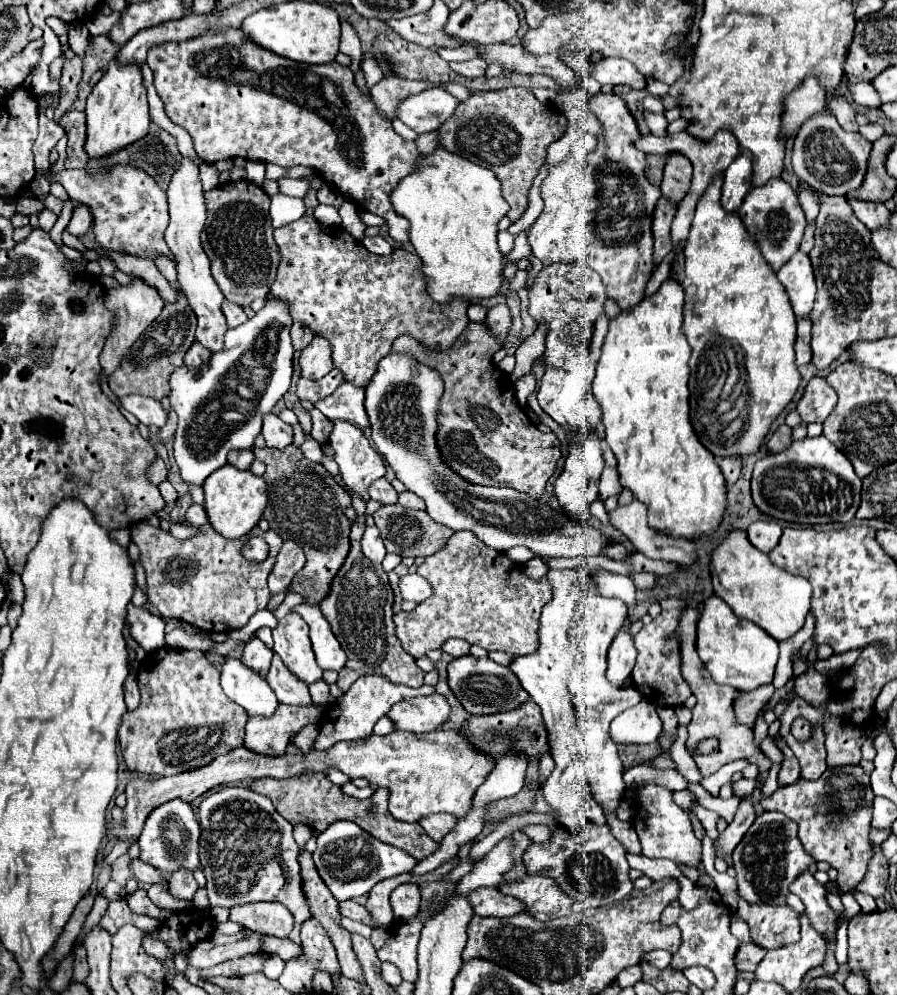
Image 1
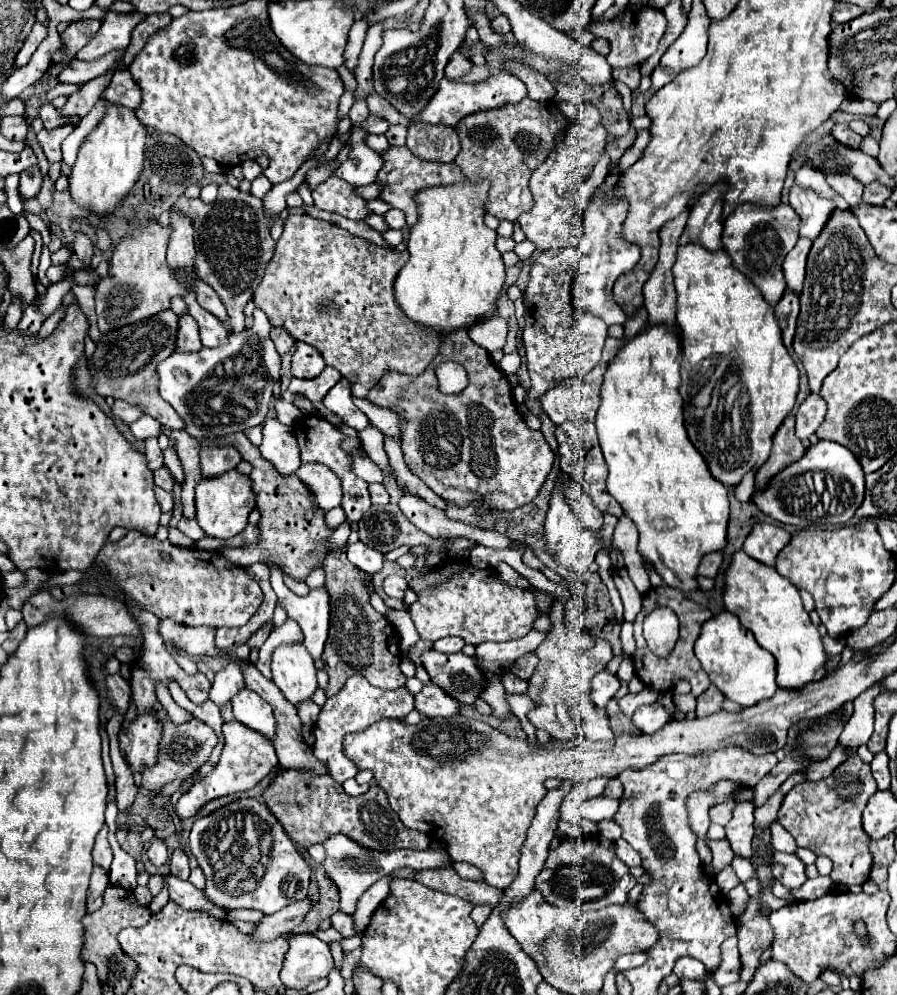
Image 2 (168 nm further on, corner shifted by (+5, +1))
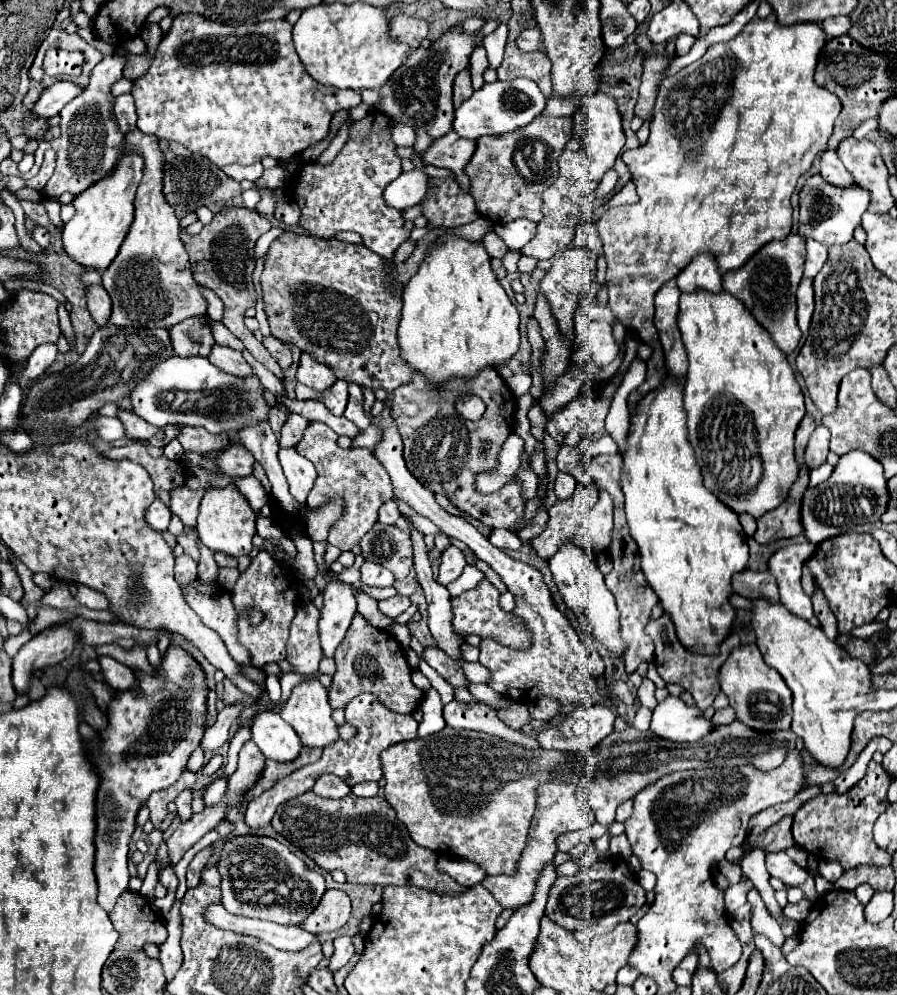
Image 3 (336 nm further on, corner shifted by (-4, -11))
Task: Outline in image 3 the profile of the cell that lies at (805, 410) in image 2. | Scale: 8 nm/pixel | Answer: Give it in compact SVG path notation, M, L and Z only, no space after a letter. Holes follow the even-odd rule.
M818 425L814 429L814 433L810 435L810 441L806 445L806 465L810 469L818 467L820 463L826 461L826 455L828 455L828 443L830 443L830 431L824 427L824 425Z

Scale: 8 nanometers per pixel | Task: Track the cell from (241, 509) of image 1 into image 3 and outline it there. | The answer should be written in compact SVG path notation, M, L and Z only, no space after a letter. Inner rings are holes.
M228 485L224 489L210 489L200 501L196 529L202 543L212 551L240 557L252 551L252 537L256 535L256 511L250 507L250 503L236 485Z

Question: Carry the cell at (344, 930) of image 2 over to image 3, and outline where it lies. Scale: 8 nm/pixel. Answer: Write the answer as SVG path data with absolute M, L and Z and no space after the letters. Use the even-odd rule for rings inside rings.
M348 935L336 937L336 939L334 939L334 955L332 955L328 967L330 967L332 971L342 969L342 967L352 959L354 953L356 953L356 947L354 947L354 943L352 943L352 937L348 937Z

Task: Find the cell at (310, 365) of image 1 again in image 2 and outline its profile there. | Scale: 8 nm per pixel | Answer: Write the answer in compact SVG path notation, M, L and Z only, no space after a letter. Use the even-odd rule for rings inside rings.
M297 341L295 343L295 353L293 353L293 359L291 359L291 373L293 373L293 377L313 379L323 369L325 369L325 361L323 361L323 357L319 357L315 347Z

